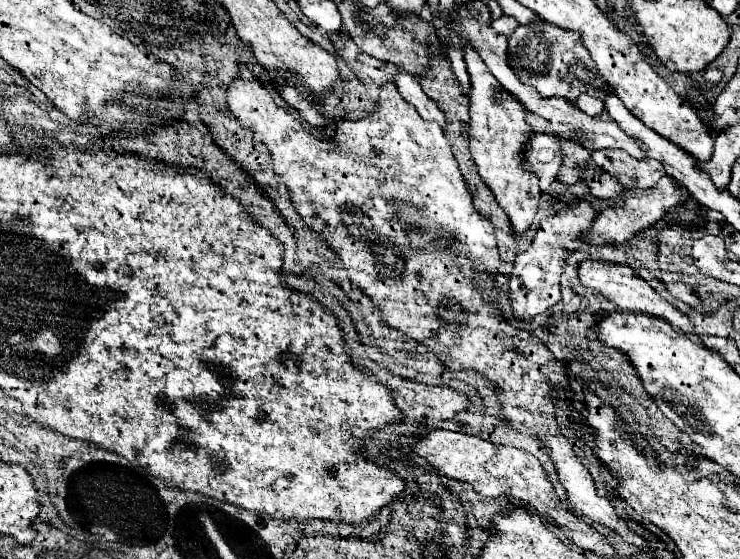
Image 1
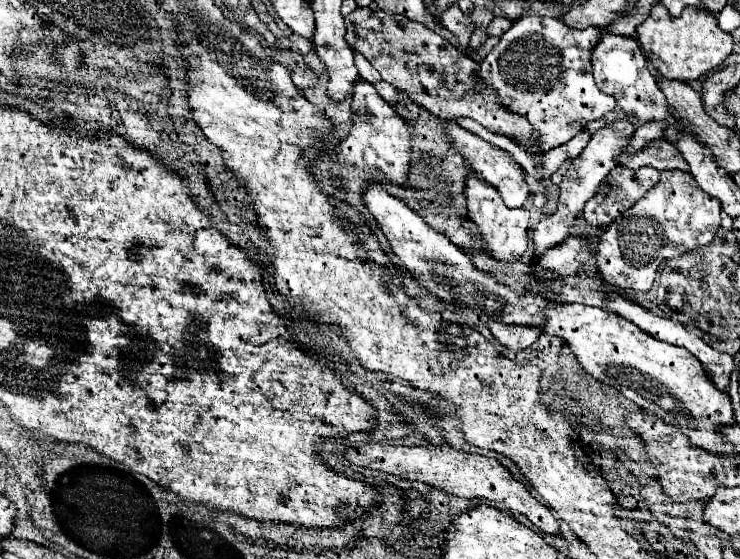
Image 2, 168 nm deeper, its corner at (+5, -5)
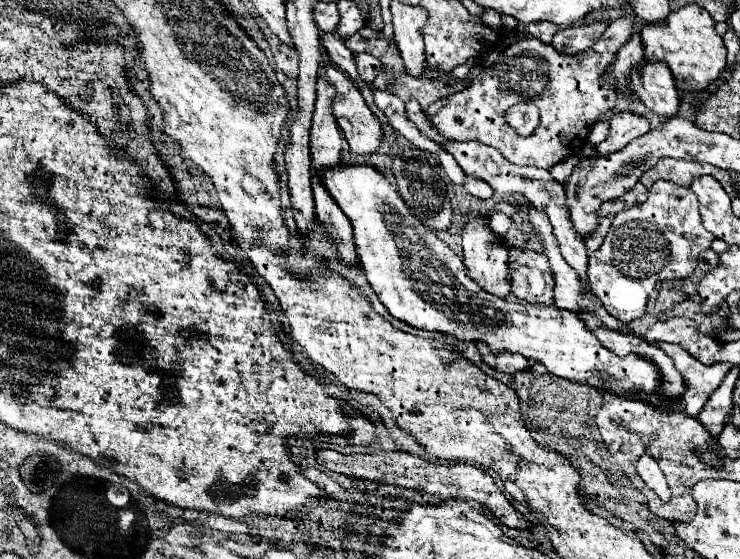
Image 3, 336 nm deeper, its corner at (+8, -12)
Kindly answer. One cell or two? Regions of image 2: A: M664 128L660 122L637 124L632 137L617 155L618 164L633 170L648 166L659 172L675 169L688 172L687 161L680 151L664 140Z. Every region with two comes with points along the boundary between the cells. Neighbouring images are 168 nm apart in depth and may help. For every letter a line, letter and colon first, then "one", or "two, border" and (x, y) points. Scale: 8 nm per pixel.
A: two, border (663, 139), (652, 139), (635, 151), (629, 149), (629, 141)

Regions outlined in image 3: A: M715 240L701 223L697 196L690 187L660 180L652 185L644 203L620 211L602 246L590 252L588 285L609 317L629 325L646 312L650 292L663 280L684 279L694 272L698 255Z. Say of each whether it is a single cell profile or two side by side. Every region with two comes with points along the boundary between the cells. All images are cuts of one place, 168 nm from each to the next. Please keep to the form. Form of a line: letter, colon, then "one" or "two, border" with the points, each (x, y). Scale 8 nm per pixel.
A: one

